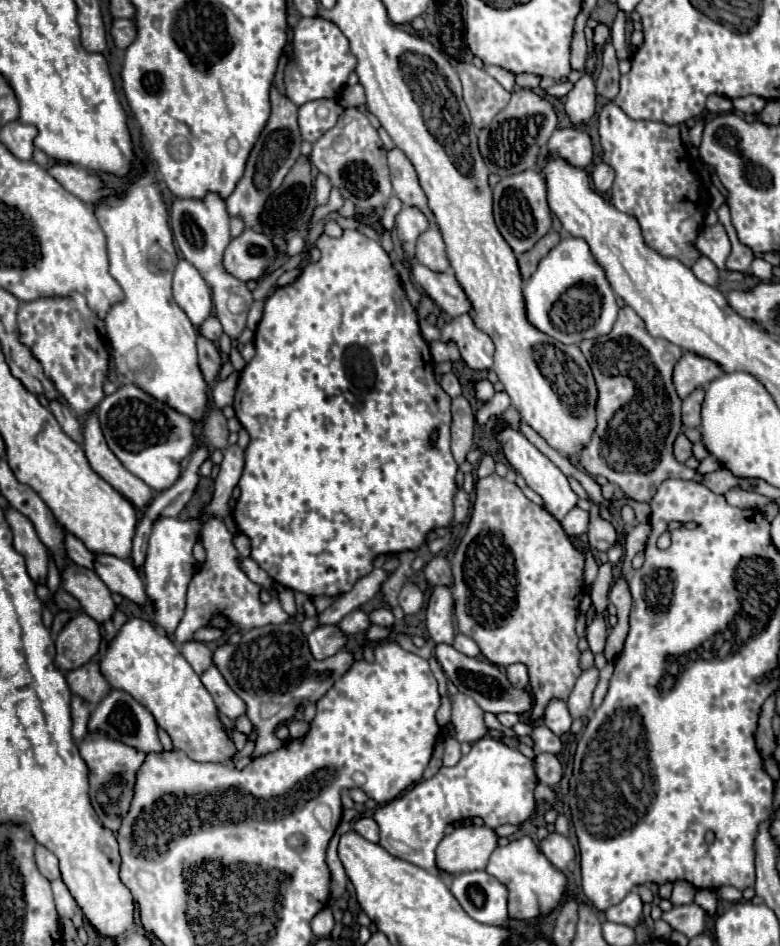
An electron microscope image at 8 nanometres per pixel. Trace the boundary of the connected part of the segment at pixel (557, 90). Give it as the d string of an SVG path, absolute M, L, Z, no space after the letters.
M569 81L562 82L558 85L554 85L551 88L545 89L546 96L554 96L557 98L562 98L568 94L568 92L572 89L574 84Z

